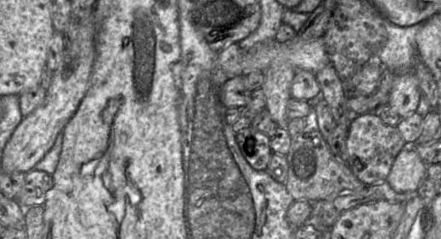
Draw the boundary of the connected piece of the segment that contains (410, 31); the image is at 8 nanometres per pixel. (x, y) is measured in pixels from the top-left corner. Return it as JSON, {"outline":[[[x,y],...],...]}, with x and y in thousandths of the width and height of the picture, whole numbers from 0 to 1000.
{"outline":[[[873,88],[878,167],[850,222],[866,276],[878,280],[893,314],[939,297],[943,226],[943,142],[955,96],[932,109],[900,109]]]}

